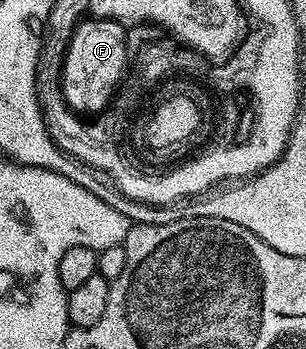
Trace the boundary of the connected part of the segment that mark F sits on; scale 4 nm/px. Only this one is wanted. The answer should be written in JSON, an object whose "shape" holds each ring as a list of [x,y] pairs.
{"shape":[[[89,17],[76,27],[63,65],[63,96],[70,110],[95,115],[113,100],[129,63],[125,31],[126,26],[115,19]]]}

